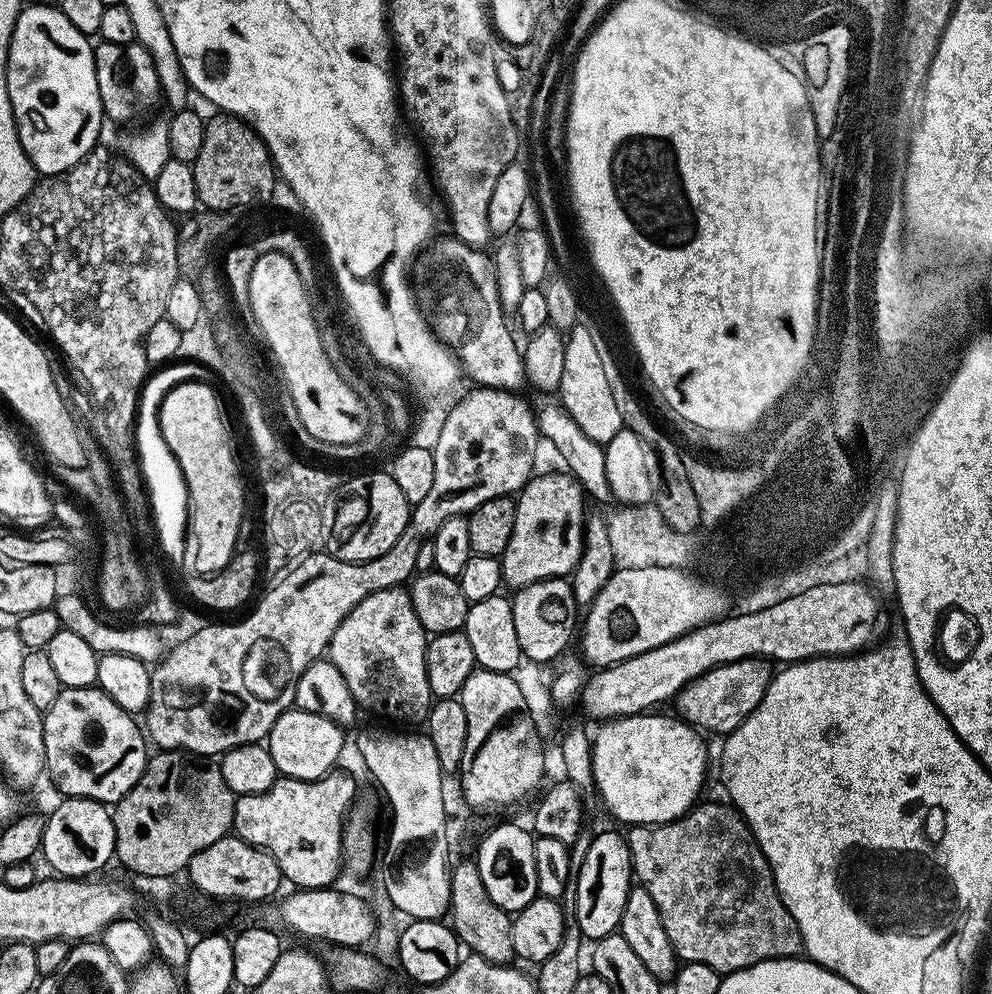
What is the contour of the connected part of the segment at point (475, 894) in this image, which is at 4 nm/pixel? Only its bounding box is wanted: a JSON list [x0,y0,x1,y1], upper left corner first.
[448,858,513,965]

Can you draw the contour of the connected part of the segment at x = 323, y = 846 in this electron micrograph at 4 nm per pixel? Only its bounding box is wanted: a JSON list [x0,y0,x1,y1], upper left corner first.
[232,771,356,889]

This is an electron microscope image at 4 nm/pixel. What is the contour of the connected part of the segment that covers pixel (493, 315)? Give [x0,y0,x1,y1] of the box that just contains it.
[414,238,526,391]

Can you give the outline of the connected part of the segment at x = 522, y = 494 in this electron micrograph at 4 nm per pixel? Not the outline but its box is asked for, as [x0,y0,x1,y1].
[499,471,586,590]

